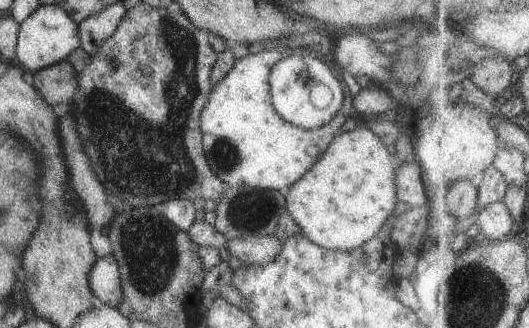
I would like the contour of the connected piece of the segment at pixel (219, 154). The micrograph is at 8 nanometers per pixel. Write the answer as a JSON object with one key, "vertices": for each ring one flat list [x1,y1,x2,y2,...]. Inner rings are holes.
{"vertices":[[289,45,280,48,260,51,254,55,247,54,239,58,230,71,212,85,208,99,198,115,201,134,202,153,216,178,229,186,246,185,253,189,275,190,285,193,288,187,298,181,322,155,328,143,341,133,342,125,350,111,350,93,344,87,340,109,336,115,320,127,300,129,282,121,270,105,268,77,272,65,297,53]]}

